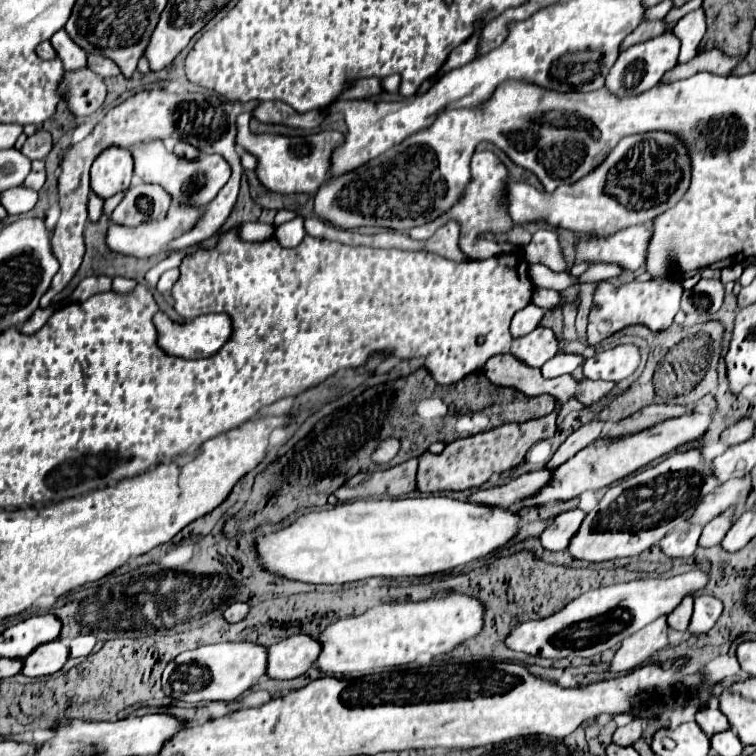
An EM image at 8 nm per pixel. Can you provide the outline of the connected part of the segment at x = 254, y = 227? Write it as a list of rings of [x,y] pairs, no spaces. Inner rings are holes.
[[[249,222],[249,224],[241,224],[237,234],[243,240],[265,240],[273,234],[273,226],[261,222]]]

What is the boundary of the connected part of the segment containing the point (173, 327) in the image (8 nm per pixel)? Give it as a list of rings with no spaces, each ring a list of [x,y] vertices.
[[[157,312],[153,318],[155,326],[157,326],[157,344],[161,350],[165,350],[171,356],[181,356],[187,360],[197,360],[197,358],[209,358],[211,354],[215,354],[219,350],[219,346],[223,346],[229,336],[231,336],[231,318],[227,314],[209,314],[209,316],[197,316],[189,322],[177,324],[173,322],[167,314]]]

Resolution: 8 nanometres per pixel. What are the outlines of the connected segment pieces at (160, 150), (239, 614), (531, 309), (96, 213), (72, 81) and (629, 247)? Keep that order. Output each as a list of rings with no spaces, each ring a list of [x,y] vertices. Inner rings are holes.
[[[161,140],[133,146],[131,156],[135,160],[135,176],[139,176],[147,184],[163,186],[163,190],[167,190],[167,194],[171,194],[171,198],[175,202],[179,202],[179,204],[189,202],[191,206],[195,206],[199,210],[205,208],[217,196],[217,192],[227,184],[227,180],[231,176],[229,164],[219,154],[209,154],[209,156],[201,154],[195,160],[185,160],[173,152],[167,152],[167,148],[163,146]]]
[[[236,601],[223,610],[223,616],[227,622],[239,622],[247,616],[247,612],[249,612],[249,606],[245,602]]]
[[[529,304],[525,310],[519,310],[519,314],[515,314],[513,322],[511,322],[513,338],[521,338],[521,336],[527,336],[529,332],[533,332],[541,324],[543,316],[545,316],[545,310],[535,304]]]
[[[91,192],[87,204],[88,218],[91,222],[97,222],[102,215],[104,200]]]
[[[89,68],[67,72],[61,88],[65,90],[67,106],[75,116],[93,114],[105,100],[105,84],[103,78],[93,74]]]
[[[651,224],[631,226],[605,240],[581,234],[577,244],[577,262],[613,262],[625,270],[639,270],[645,266],[649,240]]]

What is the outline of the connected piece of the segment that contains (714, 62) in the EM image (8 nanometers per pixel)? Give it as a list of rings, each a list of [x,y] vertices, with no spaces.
[[[719,49],[703,51],[687,62],[685,68],[679,68],[679,70],[675,70],[675,72],[667,72],[661,82],[683,80],[683,78],[689,78],[689,76],[693,76],[693,74],[697,74],[697,72],[711,72],[711,74],[727,76],[743,59],[744,56],[729,57]]]

